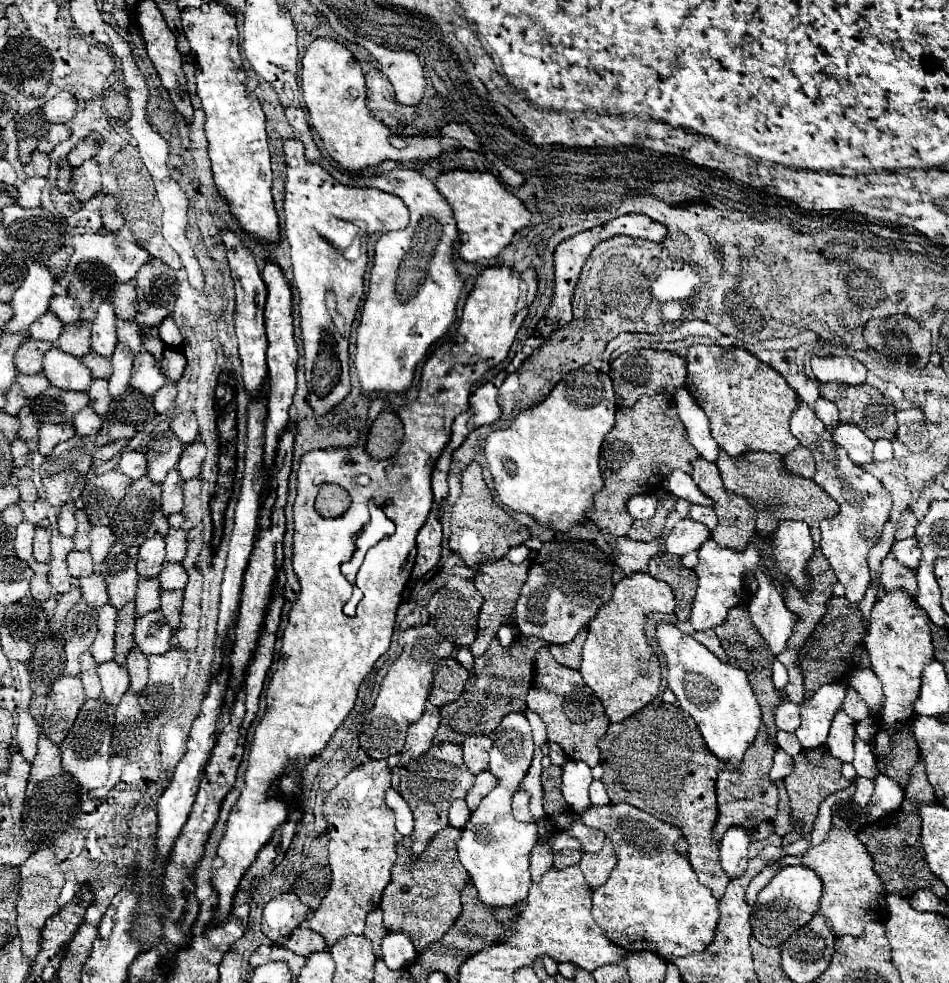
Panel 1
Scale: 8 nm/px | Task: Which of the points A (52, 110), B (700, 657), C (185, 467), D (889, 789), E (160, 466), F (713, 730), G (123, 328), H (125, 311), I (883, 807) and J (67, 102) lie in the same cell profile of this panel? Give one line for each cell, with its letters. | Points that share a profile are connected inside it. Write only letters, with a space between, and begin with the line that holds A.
A J
B F
C
D I
E
G
H

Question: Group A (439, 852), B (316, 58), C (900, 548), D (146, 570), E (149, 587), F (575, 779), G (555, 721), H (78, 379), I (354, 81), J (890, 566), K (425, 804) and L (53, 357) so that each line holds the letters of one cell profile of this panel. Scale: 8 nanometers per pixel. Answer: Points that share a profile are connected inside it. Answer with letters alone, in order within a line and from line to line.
A
B I
C
D
E
F
G
H L
J
K

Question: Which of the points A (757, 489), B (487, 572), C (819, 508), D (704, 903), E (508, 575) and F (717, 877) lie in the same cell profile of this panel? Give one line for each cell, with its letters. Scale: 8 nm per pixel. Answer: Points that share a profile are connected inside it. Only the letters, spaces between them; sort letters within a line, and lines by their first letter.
A C
B E
D
F

